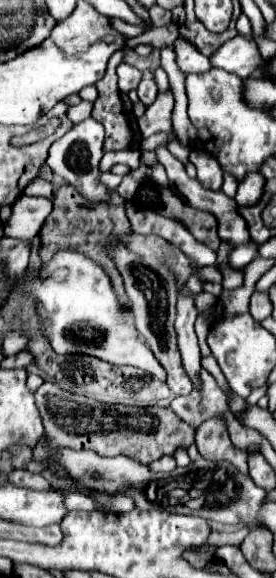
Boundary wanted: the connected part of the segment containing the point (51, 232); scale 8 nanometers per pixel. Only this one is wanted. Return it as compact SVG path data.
M64 184L64 186L60 186L54 192L54 200L52 202L54 202L54 208L52 208L50 216L46 218L42 230L40 230L40 238L42 238L40 258L42 258L42 262L48 262L56 250L74 248L74 250L90 256L92 260L100 262L104 266L104 270L110 274L112 284L114 284L114 290L120 294L122 300L128 302L126 292L124 292L124 286L122 286L122 278L116 272L112 260L108 258L108 252L104 250L104 242L108 242L108 238L114 238L114 236L120 236L120 234L130 232L130 222L128 222L126 212L124 212L123 198L120 198L116 191L112 191L110 202L94 204L94 202L82 198L76 192L76 188L72 188L70 184Z

